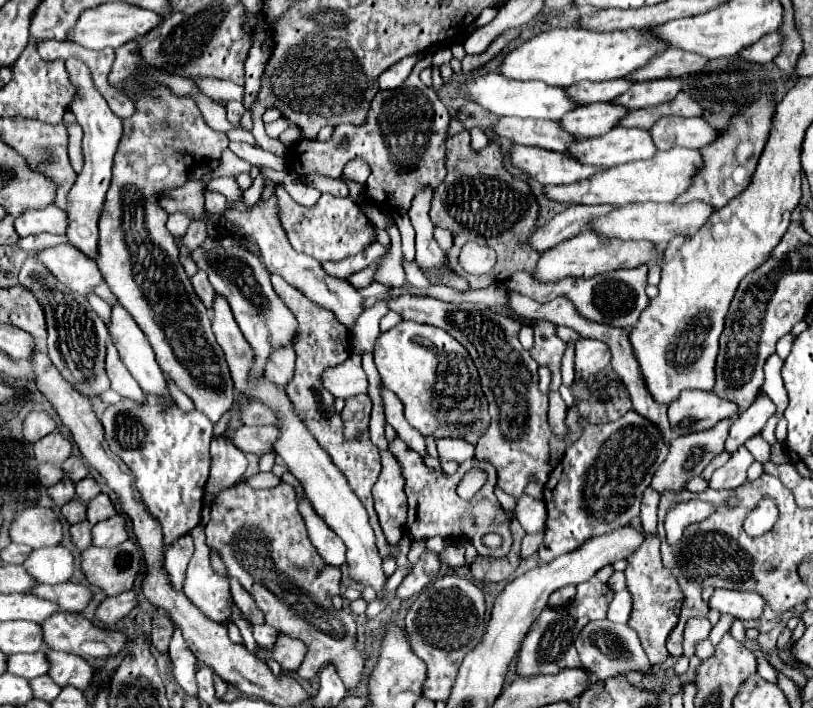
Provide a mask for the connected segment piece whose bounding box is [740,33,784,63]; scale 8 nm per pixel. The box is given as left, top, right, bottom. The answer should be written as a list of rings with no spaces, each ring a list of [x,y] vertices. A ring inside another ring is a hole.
[[[770,33],[768,37],[764,37],[764,41],[756,41],[752,49],[740,53],[740,57],[748,57],[748,61],[756,61],[756,63],[770,63],[780,53],[782,41],[784,37],[780,33]]]

